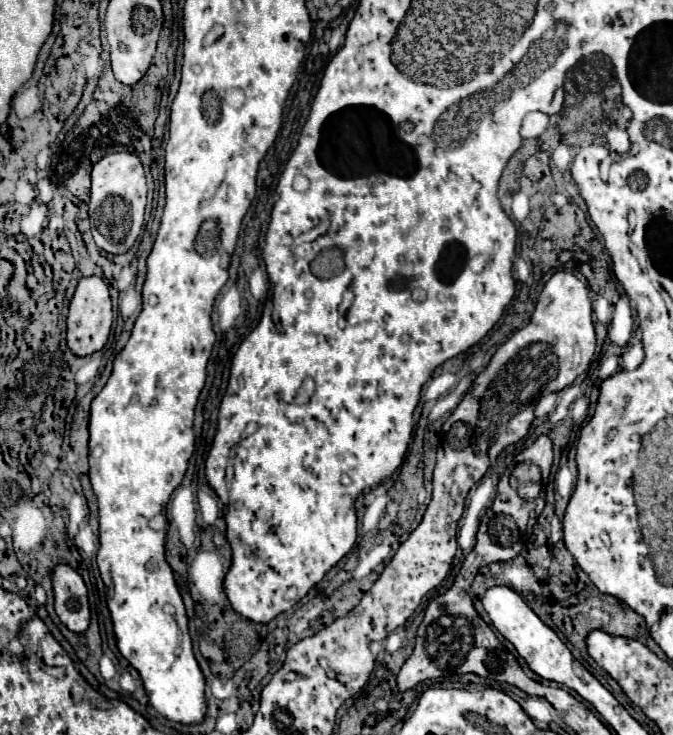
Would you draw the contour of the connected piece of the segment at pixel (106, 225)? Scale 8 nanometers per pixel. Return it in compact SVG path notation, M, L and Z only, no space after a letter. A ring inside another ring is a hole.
M113 153L103 157L91 171L89 223L95 243L107 253L127 253L141 235L141 227L145 221L145 199L147 183L141 161L131 153Z

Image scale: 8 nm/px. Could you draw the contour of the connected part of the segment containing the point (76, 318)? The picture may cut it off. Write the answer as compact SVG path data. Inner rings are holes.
M77 289L67 317L67 345L79 355L91 355L105 347L113 325L109 289Z

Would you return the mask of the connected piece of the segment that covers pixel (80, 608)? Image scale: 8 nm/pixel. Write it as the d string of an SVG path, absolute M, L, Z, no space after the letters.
M57 565L53 569L55 611L61 623L73 633L85 633L91 623L87 587L77 571L69 565Z

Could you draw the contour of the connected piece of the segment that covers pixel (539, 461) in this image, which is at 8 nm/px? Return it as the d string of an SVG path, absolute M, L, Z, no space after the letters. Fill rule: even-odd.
M541 435L529 449L525 449L523 453L515 456L516 463L531 461L531 463L535 463L535 465L541 467L544 486L549 482L553 460L553 443L547 435Z

